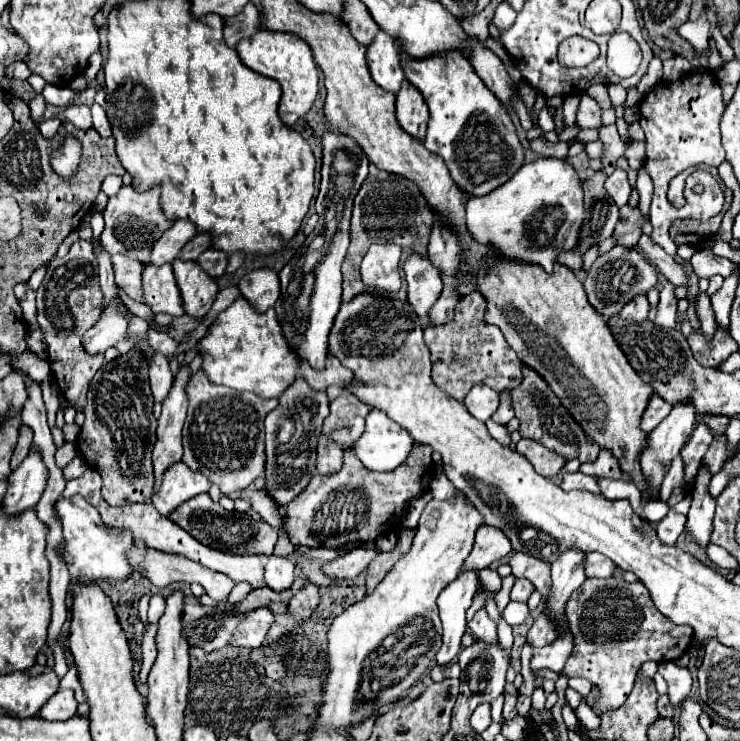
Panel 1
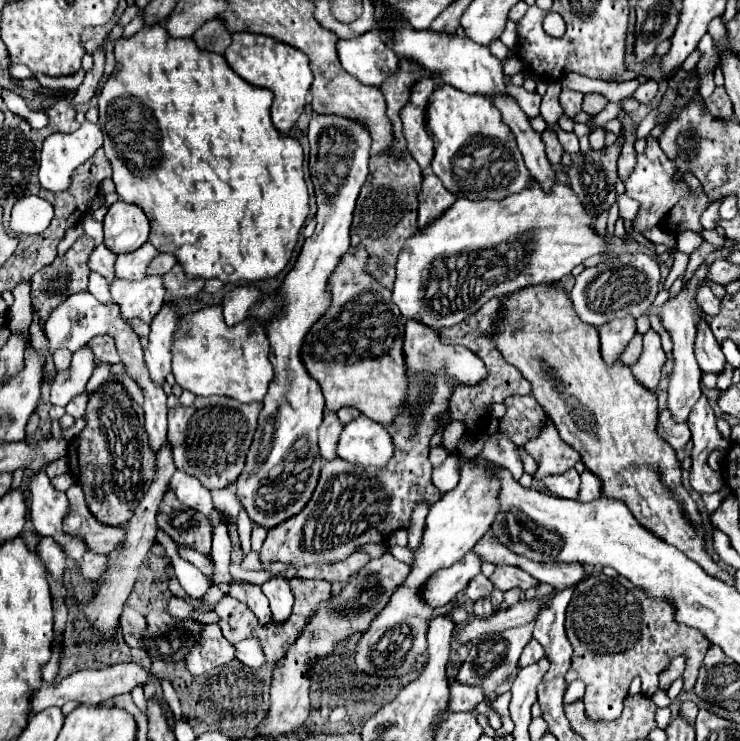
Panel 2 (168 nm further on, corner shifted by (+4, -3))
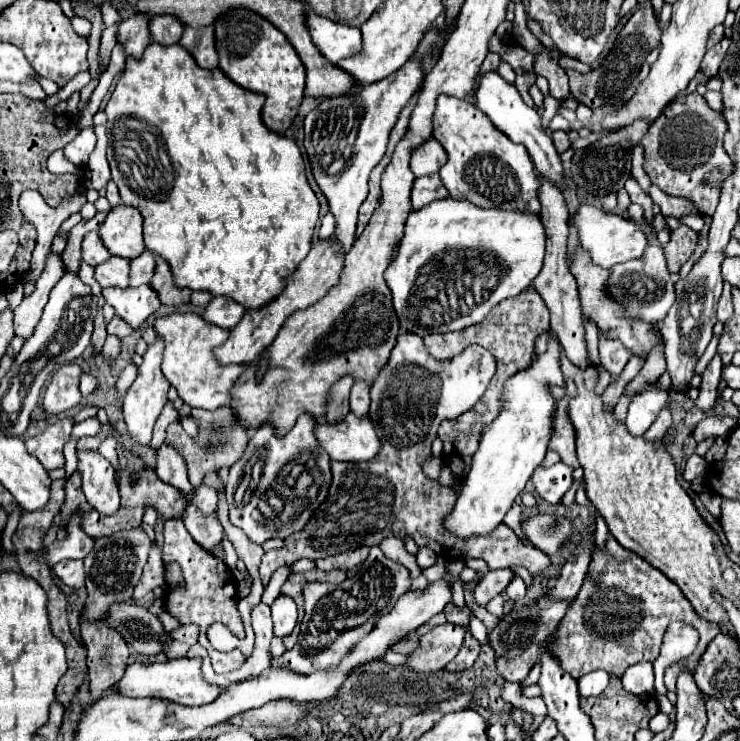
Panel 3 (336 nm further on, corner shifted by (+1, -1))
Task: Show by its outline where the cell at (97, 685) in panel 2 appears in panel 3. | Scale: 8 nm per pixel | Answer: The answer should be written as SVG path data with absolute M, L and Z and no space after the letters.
M177 658L167 662L129 664L123 678L113 686L113 692L119 692L123 696L155 696L185 706L203 706L219 696L219 688L205 682L201 676L201 658Z

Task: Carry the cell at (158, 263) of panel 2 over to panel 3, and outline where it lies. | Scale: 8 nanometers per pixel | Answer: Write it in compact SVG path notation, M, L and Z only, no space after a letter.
M145 250L141 256L131 260L131 286L149 284L151 274L155 274L155 254Z

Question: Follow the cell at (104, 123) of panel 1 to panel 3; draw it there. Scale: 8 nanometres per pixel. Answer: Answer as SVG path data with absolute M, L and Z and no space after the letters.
M85 128L79 132L79 136L73 142L69 142L63 148L63 154L75 166L85 166L93 150L95 150L95 132L93 128Z

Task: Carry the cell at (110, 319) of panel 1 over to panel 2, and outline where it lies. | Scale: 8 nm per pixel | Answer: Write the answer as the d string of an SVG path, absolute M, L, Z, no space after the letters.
M82 346L80 352L72 356L72 364L64 372L56 372L50 384L50 402L54 406L66 406L72 398L84 392L86 382L92 376L94 354L88 346Z

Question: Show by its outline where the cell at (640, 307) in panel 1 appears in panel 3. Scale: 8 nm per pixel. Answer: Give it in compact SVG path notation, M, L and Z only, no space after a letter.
M599 338L599 360L601 366L613 376L619 378L631 354L623 350L623 342L615 342L615 338Z

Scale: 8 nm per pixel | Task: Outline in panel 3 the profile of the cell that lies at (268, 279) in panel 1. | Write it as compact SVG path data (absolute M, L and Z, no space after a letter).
M211 298L207 310L203 312L203 318L207 318L207 322L217 324L221 328L233 328L241 318L243 318L245 310L243 306L239 306L237 302L231 302L231 298Z

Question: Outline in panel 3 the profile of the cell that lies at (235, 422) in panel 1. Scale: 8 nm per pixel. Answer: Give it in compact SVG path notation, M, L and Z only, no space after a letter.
M221 406L219 410L203 410L193 408L191 416L197 422L197 436L189 436L181 422L173 422L167 428L167 442L179 450L179 454L185 458L189 468L189 482L193 486L199 486L207 472L219 472L221 468L231 468L247 448L247 442L251 438L253 430L243 430L239 422L235 422L235 414L231 414L231 406Z

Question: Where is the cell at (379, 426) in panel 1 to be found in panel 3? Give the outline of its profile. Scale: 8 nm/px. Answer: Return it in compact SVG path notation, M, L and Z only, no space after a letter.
M347 414L343 418L341 424L327 424L327 422L319 422L319 426L315 428L315 436L321 442L321 446L327 450L327 454L331 456L331 460L345 460L345 462L367 462L371 458L375 458L375 454L379 454L379 436L375 434L375 426L371 422L371 418L367 416L355 416L355 414Z

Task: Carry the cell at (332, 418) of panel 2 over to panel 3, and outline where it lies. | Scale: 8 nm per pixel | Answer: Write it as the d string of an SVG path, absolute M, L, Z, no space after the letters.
M341 378L333 388L331 388L331 398L329 398L329 406L327 406L327 414L325 420L327 422L339 422L339 418L343 418L343 414L349 414L349 390L353 386L353 380Z

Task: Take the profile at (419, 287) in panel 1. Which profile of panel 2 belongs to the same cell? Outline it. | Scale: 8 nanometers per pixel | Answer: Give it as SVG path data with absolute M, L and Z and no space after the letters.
M532 180L532 188L500 202L470 202L458 198L440 218L430 222L426 228L420 228L406 240L396 262L392 300L404 318L412 318L436 332L440 328L450 328L478 312L488 300L496 296L512 294L534 284L558 282L576 266L584 264L584 260L590 256L606 254L606 236L596 232L594 222L594 215L564 184L554 184L552 192L544 194L544 190Z

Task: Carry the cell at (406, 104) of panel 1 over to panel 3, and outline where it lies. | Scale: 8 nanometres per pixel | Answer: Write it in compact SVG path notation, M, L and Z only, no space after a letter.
M429 138L427 142L423 142L423 146L417 146L411 152L411 172L415 176L439 172L443 162L447 162L447 154L443 152L443 146L435 138Z

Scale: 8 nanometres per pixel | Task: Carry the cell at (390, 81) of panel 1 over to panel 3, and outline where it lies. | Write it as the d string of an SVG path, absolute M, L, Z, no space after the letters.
M305 4L305 12L307 12L307 24L309 24L311 38L329 62L337 64L339 60L349 58L363 48L363 38L361 38L359 28L343 26L329 18L317 16L307 4Z

